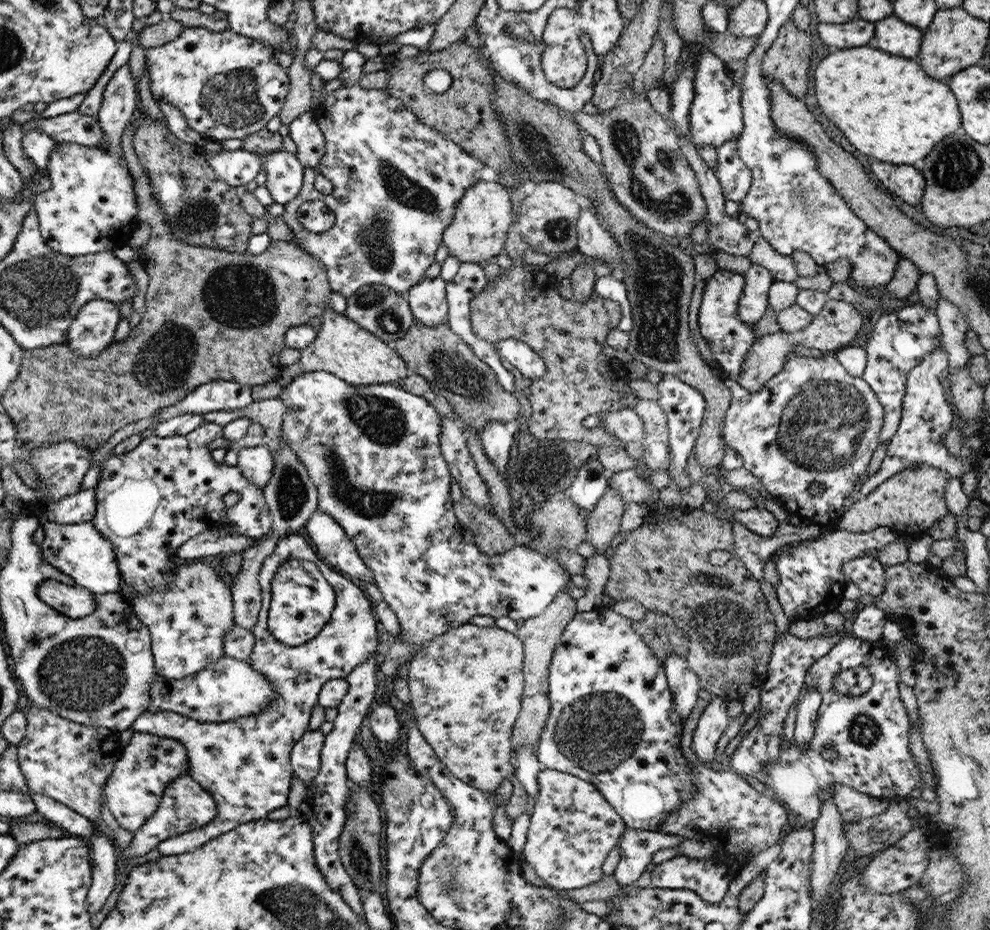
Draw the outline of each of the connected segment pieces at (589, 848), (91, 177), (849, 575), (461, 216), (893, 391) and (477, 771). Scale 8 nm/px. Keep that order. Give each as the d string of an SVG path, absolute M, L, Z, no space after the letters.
M541 768L537 774L538 794L530 817L525 847L518 856L529 864L546 886L574 890L598 882L603 862L625 831L622 817L594 786L577 776Z
M57 143L54 144L54 151L49 156L47 168L45 169L46 175L49 177L51 182L51 187L48 190L42 192L42 196L35 198L35 211L40 217L40 229L44 235L45 243L55 250L56 252L62 253L64 256L84 256L93 255L97 252L113 251L117 248L122 248L128 245L130 240L130 234L134 230L135 226L139 223L137 218L138 205L135 201L134 192L134 179L129 173L129 170L121 161L117 159L116 156L110 154L109 150L104 150L103 146L97 147L86 147L85 145L74 144L74 143Z
M858 557L841 566L845 584L855 584L866 594L881 595L885 585L885 567L874 557Z
M482 181L468 188L458 203L453 221L443 234L443 244L449 254L459 258L462 263L485 264L493 256L503 254L505 242L510 238L512 224L514 224L514 207L508 195L508 188L495 181Z
M921 302L884 311L879 316L866 344L867 365L861 376L877 394L880 404L884 407L884 426L880 431L877 446L890 442L899 427L907 374L927 354L930 354L938 345L942 345L941 340L937 314Z
M467 623L444 633L442 636L437 636L429 644L425 644L424 648L416 651L412 655L412 660L408 662L409 676L407 682L409 683L409 699L411 706L415 710L415 723L418 730L420 730L422 736L434 749L438 759L462 782L477 788L479 791L494 792L505 780L510 781L513 788L512 794L506 803L506 815L511 821L520 816L520 814L526 813L526 803L528 802L529 795L515 775L515 768L510 764L511 736L515 720L518 718L521 709L521 696L524 687L523 658L523 642L514 633L506 632L496 626L492 628L480 628L480 626Z

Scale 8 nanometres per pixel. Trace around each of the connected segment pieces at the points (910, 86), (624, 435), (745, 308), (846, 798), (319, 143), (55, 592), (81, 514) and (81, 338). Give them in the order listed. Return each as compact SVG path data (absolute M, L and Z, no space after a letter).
M868 46L826 56L814 70L814 88L822 112L844 132L848 142L862 154L888 164L924 160L962 122L956 98L946 84L930 78L914 60Z
M633 408L587 416L583 420L583 426L608 431L625 443L642 443L645 437L645 421Z
M758 264L750 266L744 276L746 284L737 313L745 323L755 325L766 310L768 292L774 279L767 268Z
M840 783L833 786L831 793L841 814L841 824L859 823L884 812L891 805L890 801L871 797Z
M313 110L295 118L286 131L298 148L296 156L304 168L315 169L321 156L326 154L326 140L315 119Z
M54 578L44 580L37 587L37 594L46 605L72 620L86 617L97 609L92 591L76 584L62 584Z
M87 489L76 492L76 494L62 499L60 503L48 504L47 510L42 510L41 514L37 516L40 523L54 522L60 525L78 524L82 522L90 522L96 518L98 508L97 490Z
M94 299L84 304L69 326L66 343L76 356L98 356L115 341L120 324L118 305Z

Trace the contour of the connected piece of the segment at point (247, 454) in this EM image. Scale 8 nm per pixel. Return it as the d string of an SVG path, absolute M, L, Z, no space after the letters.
M266 444L252 448L244 446L238 451L237 467L241 468L244 476L249 478L250 482L262 490L274 475L275 464L270 451Z

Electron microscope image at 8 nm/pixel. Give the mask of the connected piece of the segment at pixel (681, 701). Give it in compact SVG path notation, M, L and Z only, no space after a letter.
M670 653L663 662L667 683L672 693L675 709L678 709L679 718L683 722L683 732L690 727L688 718L698 698L699 676L689 667L687 659Z

